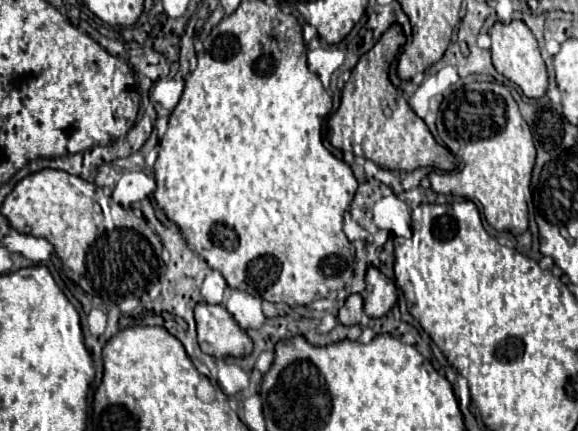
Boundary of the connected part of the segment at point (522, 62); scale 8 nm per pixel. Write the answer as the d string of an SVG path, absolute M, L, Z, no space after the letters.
M513 20L509 24L495 22L491 28L491 40L493 40L491 54L495 70L513 84L517 84L527 98L541 98L547 90L547 70L539 52L539 44L533 32L527 28L527 24L521 20Z

